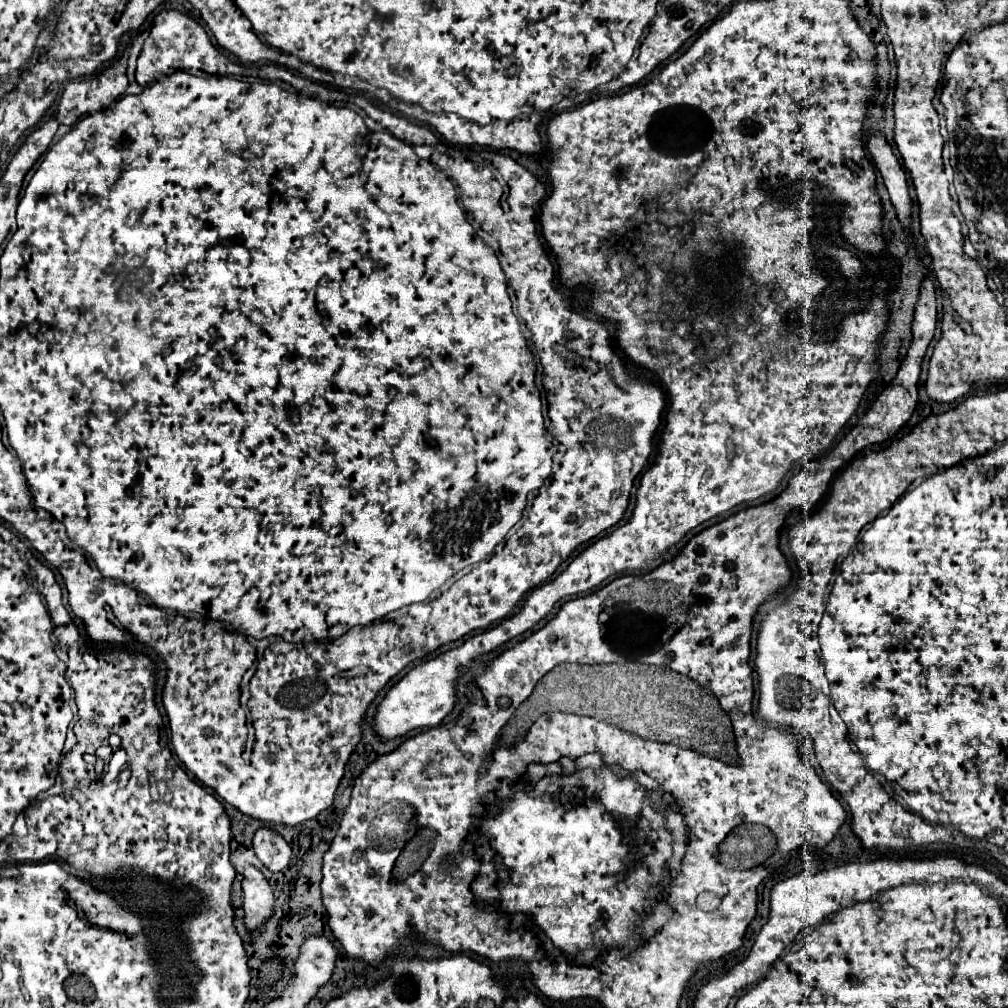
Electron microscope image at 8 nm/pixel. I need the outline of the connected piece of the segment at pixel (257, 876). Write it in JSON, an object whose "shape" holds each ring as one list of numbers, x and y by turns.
{"shape":[[252,864,244,868,244,924,250,932,256,932,264,926,264,922,272,916,274,906,274,888,268,884,268,880,262,876,260,870,256,870]]}

